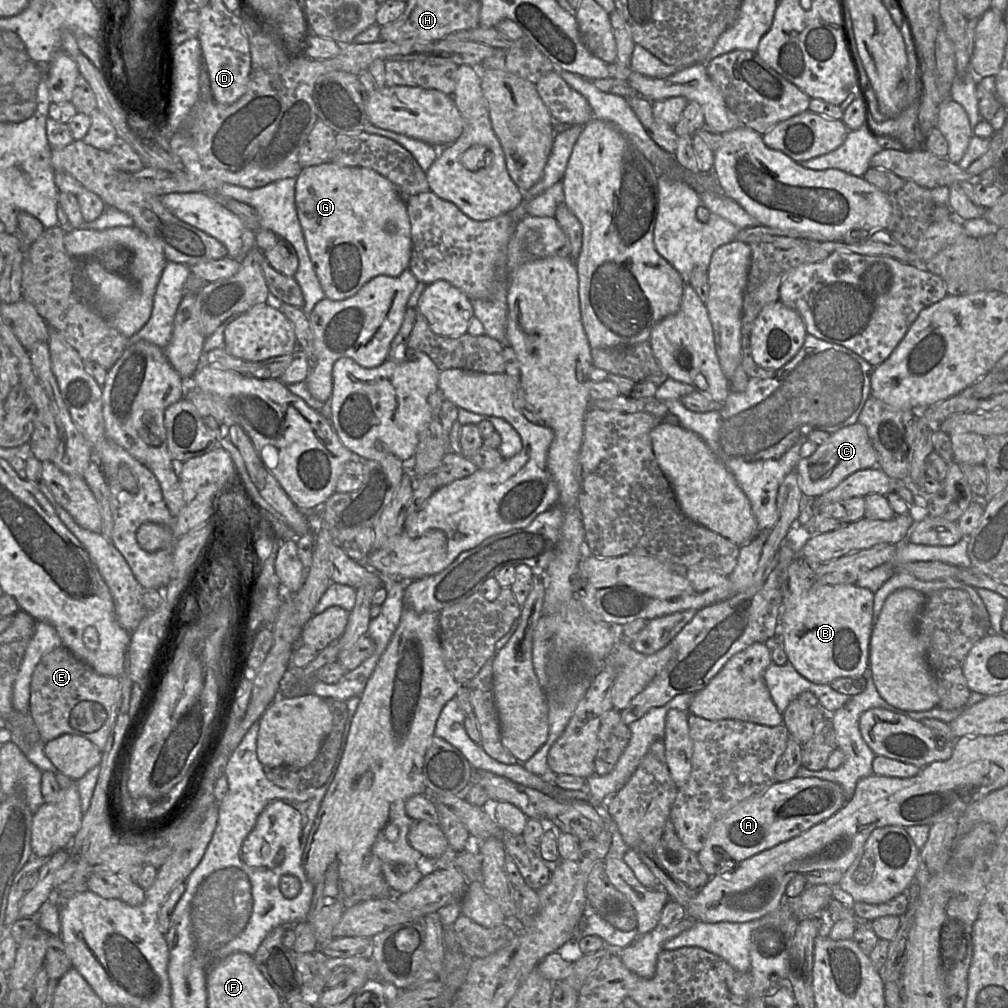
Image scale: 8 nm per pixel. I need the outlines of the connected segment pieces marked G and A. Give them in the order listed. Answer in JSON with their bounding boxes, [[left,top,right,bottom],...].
[[295,161,412,299],[698,777,846,877]]

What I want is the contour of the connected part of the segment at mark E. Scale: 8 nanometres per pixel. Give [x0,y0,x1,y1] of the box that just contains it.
[28,645,120,751]

